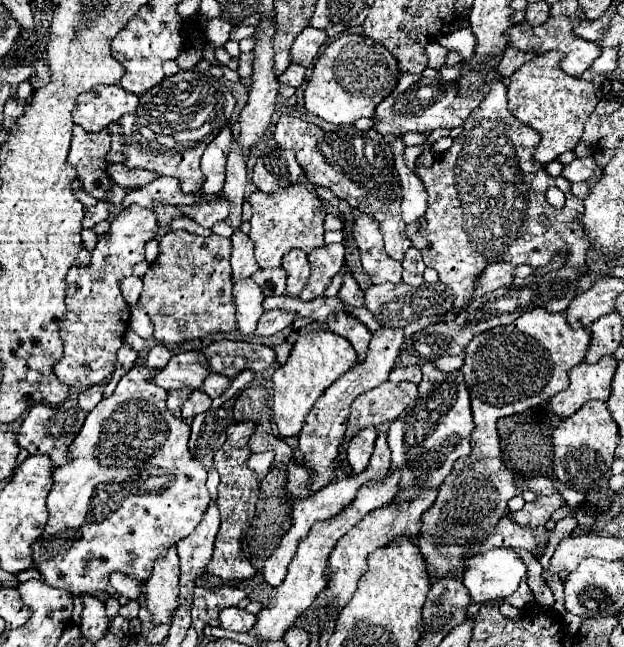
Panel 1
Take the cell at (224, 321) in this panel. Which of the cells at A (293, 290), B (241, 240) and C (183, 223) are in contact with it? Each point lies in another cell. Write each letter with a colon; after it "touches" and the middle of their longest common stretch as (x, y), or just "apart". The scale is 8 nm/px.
A: apart
B: touches (229, 260)
C: touches (191, 232)

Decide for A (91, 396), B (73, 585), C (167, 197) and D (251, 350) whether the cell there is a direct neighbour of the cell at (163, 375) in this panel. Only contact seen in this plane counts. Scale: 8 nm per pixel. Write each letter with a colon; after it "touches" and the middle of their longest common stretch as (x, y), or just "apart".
A: apart
B: touches (155, 383)
C: apart
D: touches (207, 360)

